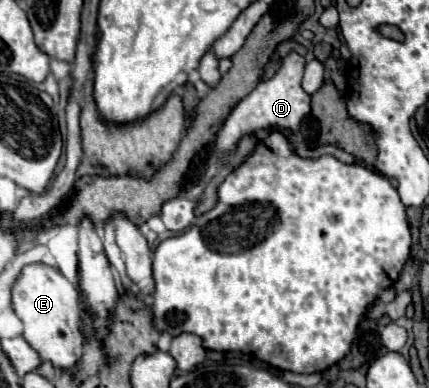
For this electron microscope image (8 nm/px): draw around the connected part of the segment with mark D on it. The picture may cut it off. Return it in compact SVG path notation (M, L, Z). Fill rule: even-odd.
M297 54L297 60L283 60L277 74L259 84L255 90L251 90L235 108L233 114L223 122L221 130L217 132L217 150L221 154L235 152L239 140L247 134L253 134L257 130L291 130L297 132L301 120L309 114L309 102L311 96L301 88L305 58Z

